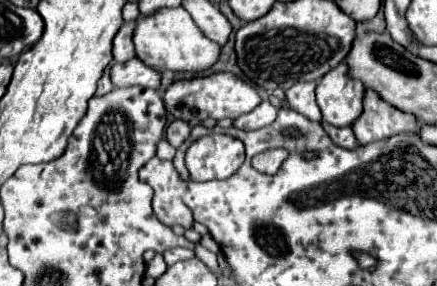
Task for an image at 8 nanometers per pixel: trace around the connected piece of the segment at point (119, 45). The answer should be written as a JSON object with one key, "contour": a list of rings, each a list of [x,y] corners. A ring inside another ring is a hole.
{"contour":[[[134,20],[122,24],[118,34],[114,36],[114,42],[112,42],[114,62],[126,62],[126,60],[130,60],[134,56],[134,50],[132,50],[132,26],[136,26]]]}

